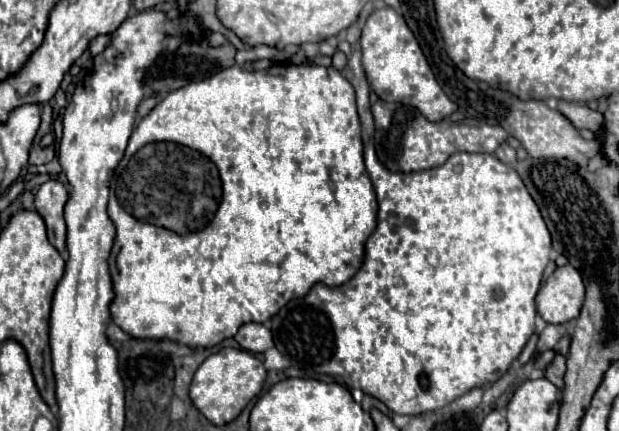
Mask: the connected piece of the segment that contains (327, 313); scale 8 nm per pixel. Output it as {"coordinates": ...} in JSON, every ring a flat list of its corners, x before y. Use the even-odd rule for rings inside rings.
{"coordinates":[[369,148,365,154,367,172,371,176,379,212,377,212,377,228,367,238,365,258,359,272,345,282,343,286,331,288,325,284,315,284,303,298,291,300,279,314,271,318,271,332,275,348,299,370,313,370,319,374,341,376,347,388,359,388,365,394,381,400,389,410,397,414,425,414,439,408,445,408,453,400,461,398,475,386,485,386,487,382,499,380,511,366,511,362,519,356,529,336,535,332,535,294,539,290,543,270,549,264,551,254,551,234,535,206,535,200,529,196,523,186,519,174,513,166,503,164,493,154,471,154,471,152,455,152,449,160,437,168,421,170,421,172,389,172,383,164,379,164,375,152]]}

